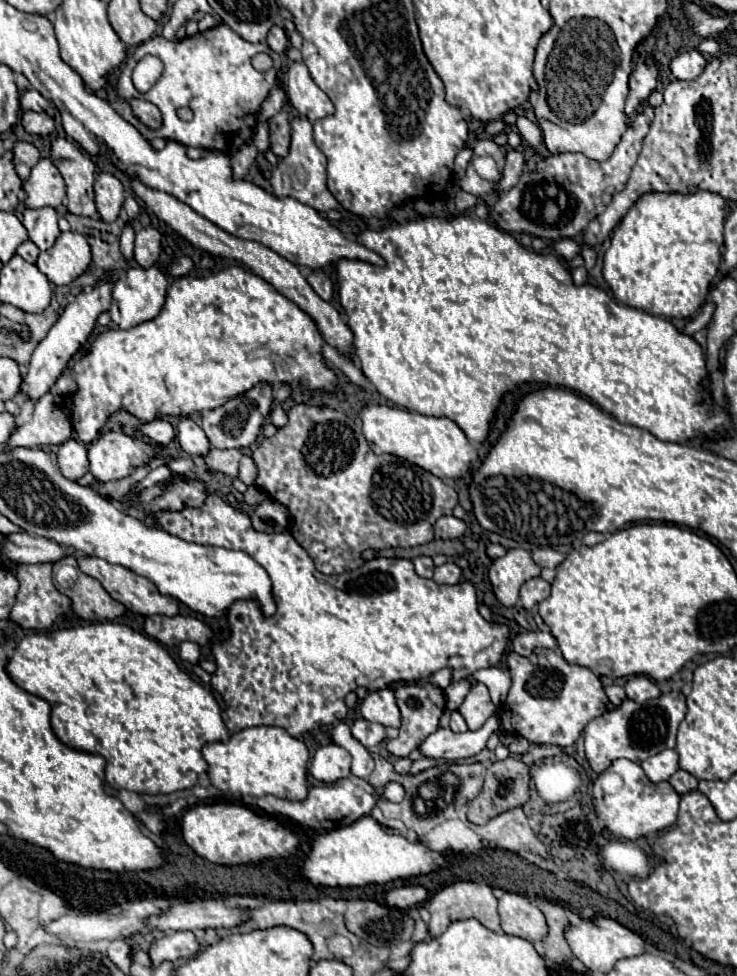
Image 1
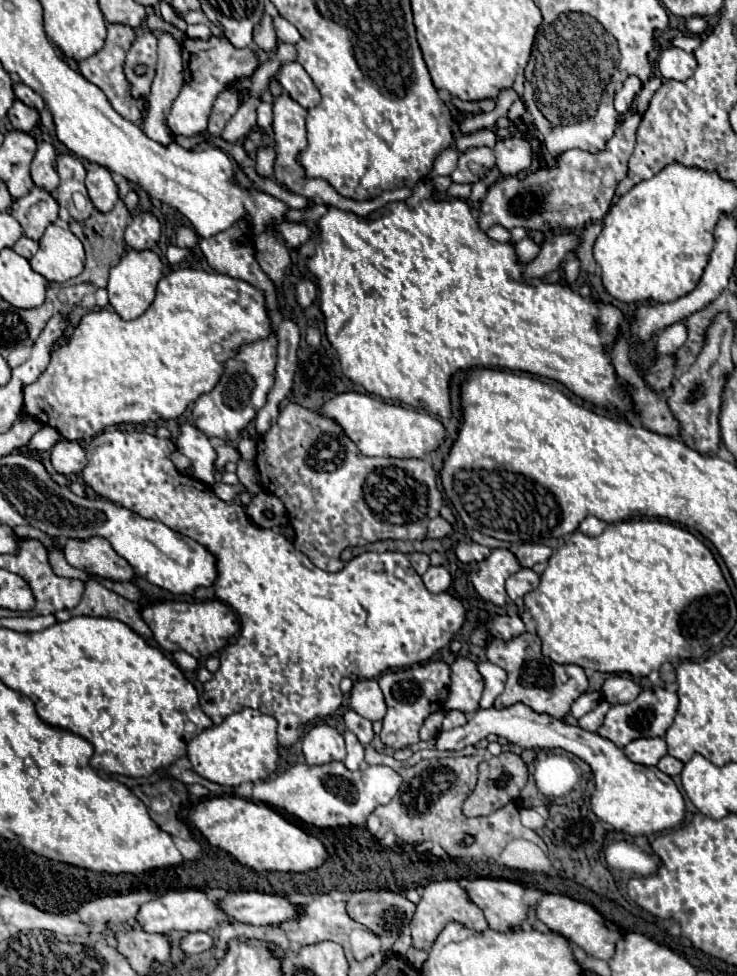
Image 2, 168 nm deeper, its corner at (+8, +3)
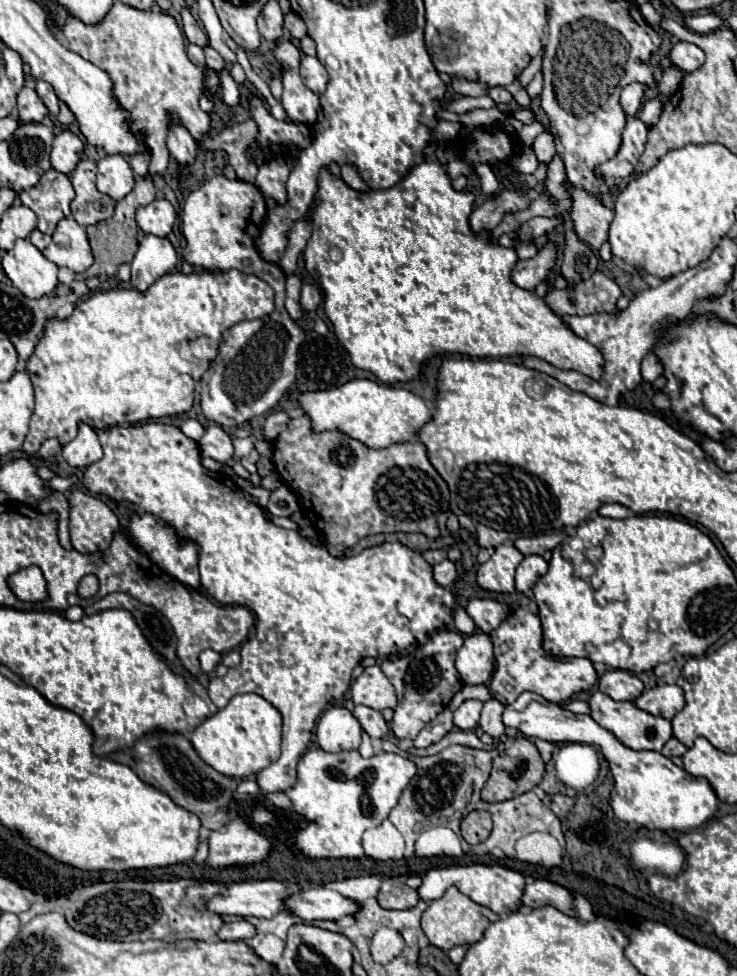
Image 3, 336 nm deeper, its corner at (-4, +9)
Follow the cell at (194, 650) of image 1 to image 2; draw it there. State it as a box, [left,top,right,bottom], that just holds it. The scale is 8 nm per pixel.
[174,650,198,672]

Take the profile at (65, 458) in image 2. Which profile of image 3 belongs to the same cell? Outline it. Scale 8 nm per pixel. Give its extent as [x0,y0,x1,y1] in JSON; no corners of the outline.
[62,424,102,468]

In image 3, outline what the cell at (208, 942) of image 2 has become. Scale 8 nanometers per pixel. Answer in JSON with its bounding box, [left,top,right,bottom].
[218,920,254,940]

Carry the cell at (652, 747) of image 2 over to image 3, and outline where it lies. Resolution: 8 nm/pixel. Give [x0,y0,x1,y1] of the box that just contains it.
[588,692,672,752]

